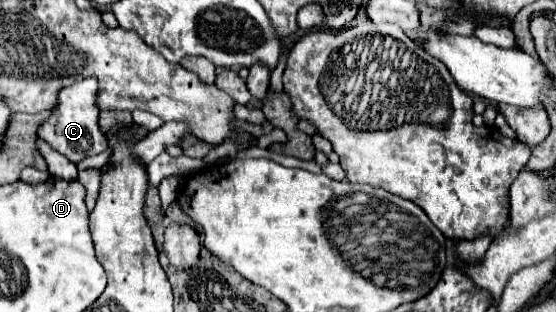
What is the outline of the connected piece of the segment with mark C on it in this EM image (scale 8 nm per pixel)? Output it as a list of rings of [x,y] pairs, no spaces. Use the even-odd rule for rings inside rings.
[[[83,79],[67,89],[61,89],[59,105],[53,109],[53,115],[45,121],[45,125],[39,127],[39,137],[69,161],[79,163],[85,157],[99,155],[107,149],[107,139],[97,125],[97,117],[99,107],[95,105],[95,79]]]

